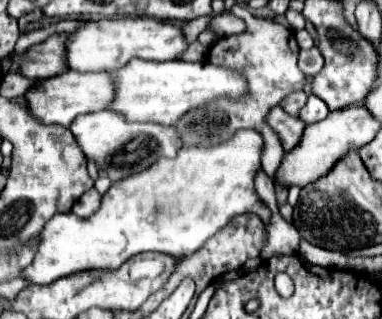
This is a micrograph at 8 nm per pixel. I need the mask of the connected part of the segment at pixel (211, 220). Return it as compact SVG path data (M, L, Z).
M241 129L229 139L209 147L181 147L177 157L159 159L153 163L153 167L113 183L103 195L101 209L93 217L81 219L73 213L55 215L45 225L35 259L21 277L29 279L33 285L49 285L65 275L73 275L85 269L117 269L129 257L143 251L159 251L179 259L201 249L235 215L243 215L245 211L259 215L263 223L267 224L271 213L255 191L255 175L261 171L261 153L263 137L253 129Z

